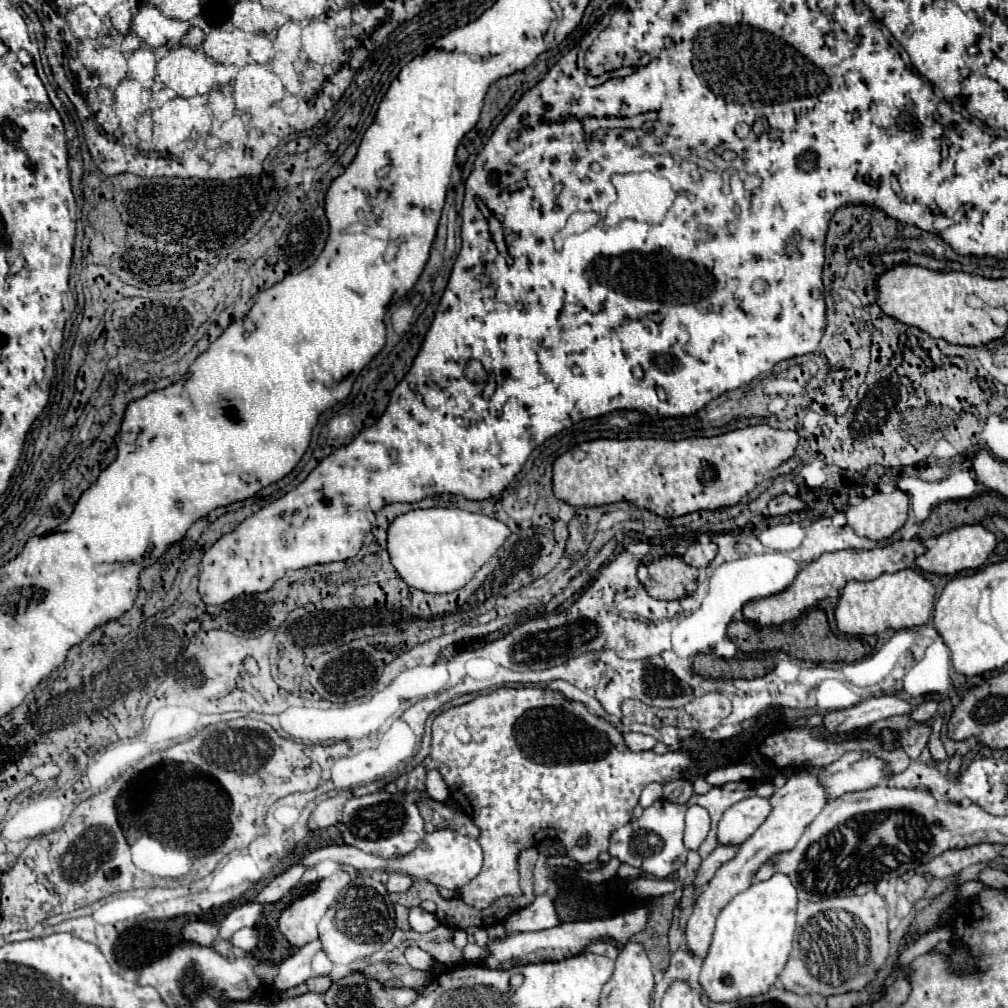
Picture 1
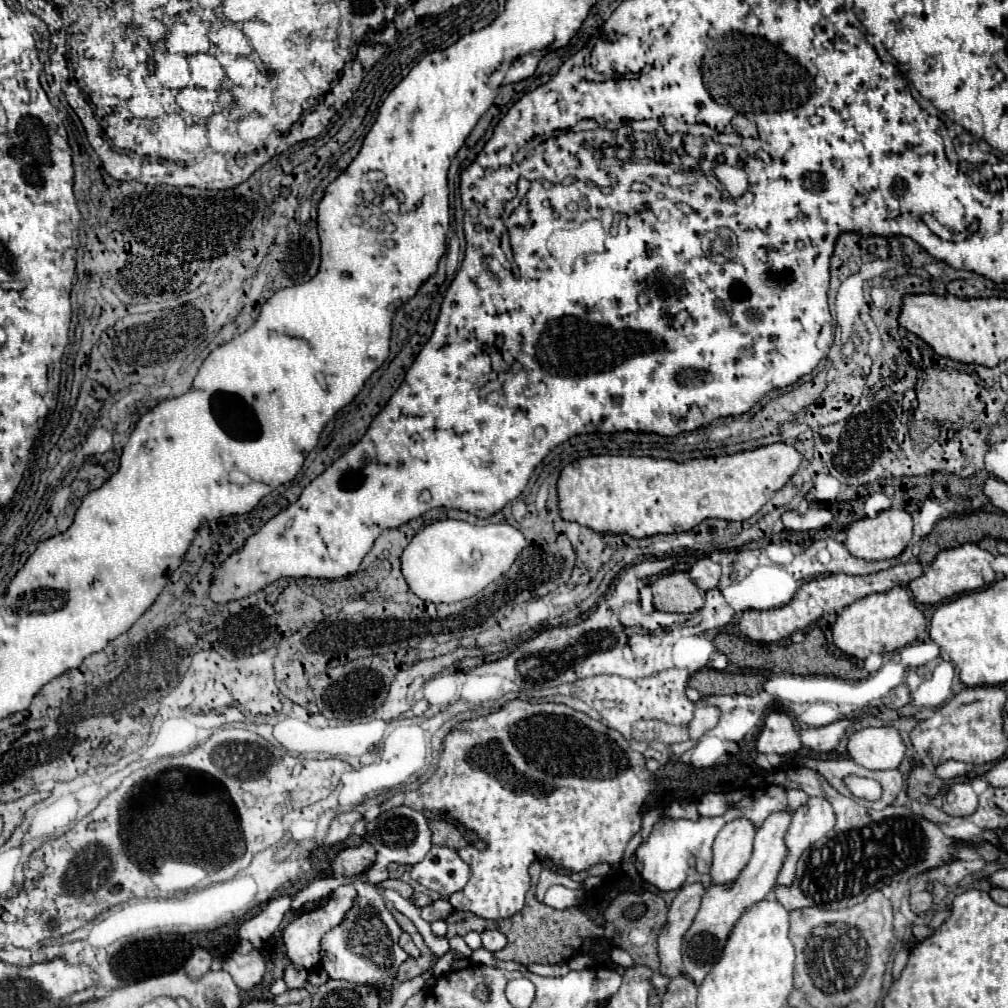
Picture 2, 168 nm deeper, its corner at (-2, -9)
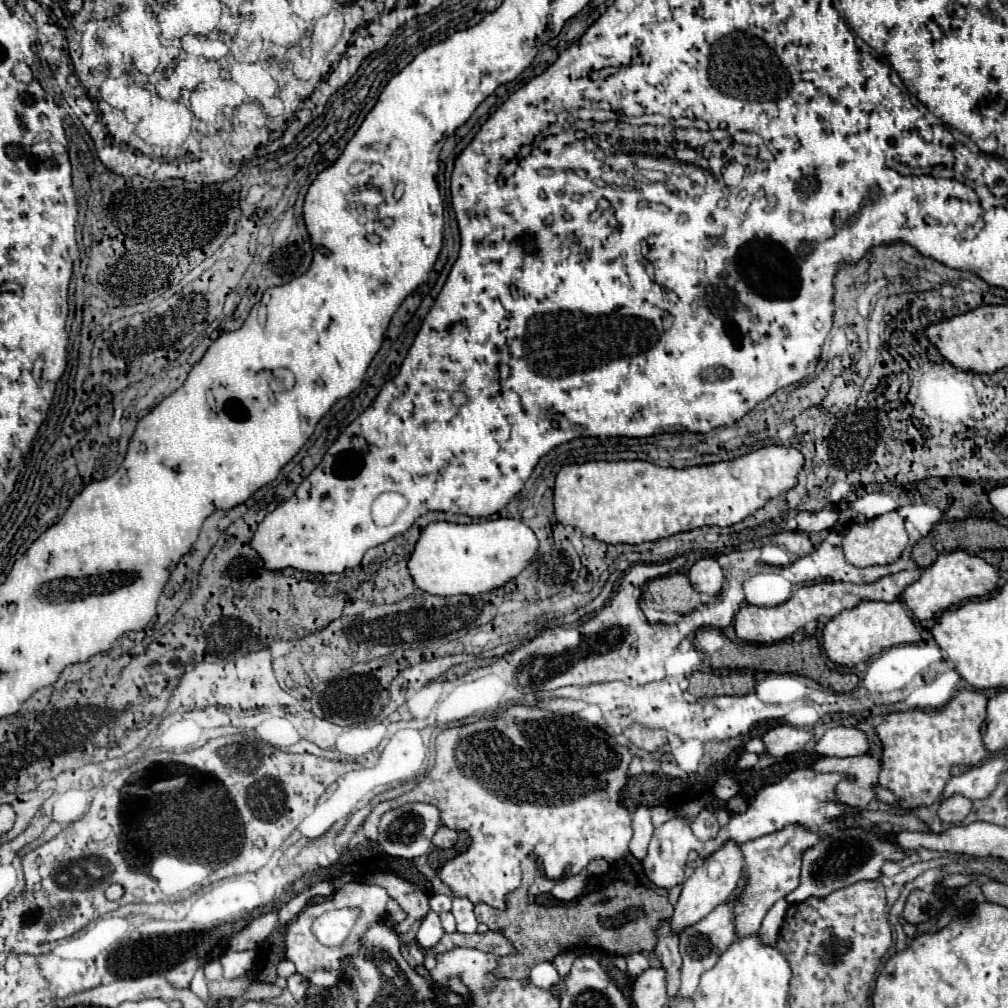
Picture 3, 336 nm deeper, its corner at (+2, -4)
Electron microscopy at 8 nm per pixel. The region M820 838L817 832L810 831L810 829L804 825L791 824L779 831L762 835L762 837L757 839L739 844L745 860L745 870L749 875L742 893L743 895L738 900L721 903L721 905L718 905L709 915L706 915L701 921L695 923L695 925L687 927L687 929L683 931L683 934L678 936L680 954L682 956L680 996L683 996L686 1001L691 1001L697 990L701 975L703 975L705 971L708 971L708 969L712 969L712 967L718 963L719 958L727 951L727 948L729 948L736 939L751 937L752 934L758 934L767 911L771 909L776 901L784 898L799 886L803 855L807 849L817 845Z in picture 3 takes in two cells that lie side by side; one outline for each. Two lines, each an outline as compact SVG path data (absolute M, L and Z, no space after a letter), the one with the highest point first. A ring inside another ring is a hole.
M791 824L779 831L739 844L749 877L743 895L733 908L736 939L758 934L767 911L776 901L797 889L803 855L807 849L817 845L820 838L817 832L810 831L804 825Z
M738 900L721 903L721 905L718 905L709 915L706 915L701 921L695 923L695 925L687 927L687 929L683 931L683 934L678 936L680 954L682 956L679 993L686 1001L691 1001L697 990L701 975L703 975L705 971L708 971L708 969L712 969L712 967L718 963L721 955L736 941L733 908L737 903Z

